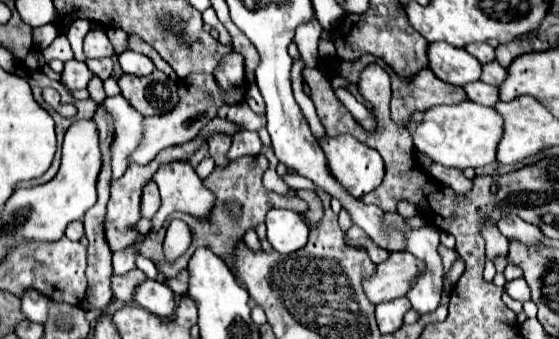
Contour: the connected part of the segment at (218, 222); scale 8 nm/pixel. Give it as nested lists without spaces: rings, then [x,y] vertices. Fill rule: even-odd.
[[[262,154],[238,158],[238,160],[234,160],[234,162],[226,164],[226,166],[216,166],[214,172],[212,172],[208,178],[204,178],[204,186],[208,186],[208,190],[216,196],[214,208],[212,208],[212,212],[208,214],[208,218],[206,218],[206,220],[198,220],[198,218],[194,218],[194,216],[190,216],[190,214],[170,214],[168,220],[166,220],[166,224],[162,226],[162,230],[160,230],[158,234],[152,234],[152,236],[140,246],[140,254],[142,254],[144,258],[150,258],[150,260],[158,266],[158,270],[166,276],[166,280],[176,278],[176,276],[188,266],[188,260],[192,258],[194,250],[200,248],[200,246],[210,248],[210,250],[212,250],[214,254],[218,254],[218,256],[226,262],[226,266],[232,270],[238,242],[242,242],[246,230],[256,228],[258,224],[262,224],[266,212],[274,206],[274,202],[272,202],[272,198],[270,198],[270,190],[266,190],[264,184],[262,184],[262,176],[264,176],[266,168],[268,168],[268,160],[266,160]],[[174,218],[180,218],[180,220],[184,220],[184,222],[190,226],[194,240],[192,240],[192,246],[188,248],[188,252],[186,252],[182,258],[178,258],[178,260],[170,266],[170,264],[166,262],[164,254],[162,254],[162,240],[164,240],[168,222],[174,220]]]

